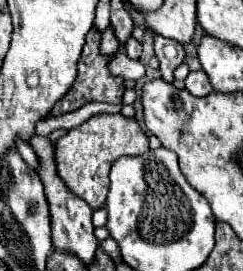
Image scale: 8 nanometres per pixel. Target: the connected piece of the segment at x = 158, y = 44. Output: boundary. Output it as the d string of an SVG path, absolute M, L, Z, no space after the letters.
M161 35L154 37L154 51L156 51L156 57L160 61L160 73L162 73L162 79L172 83L174 77L174 69L184 61L184 49L180 43L172 41L172 39L166 39Z

